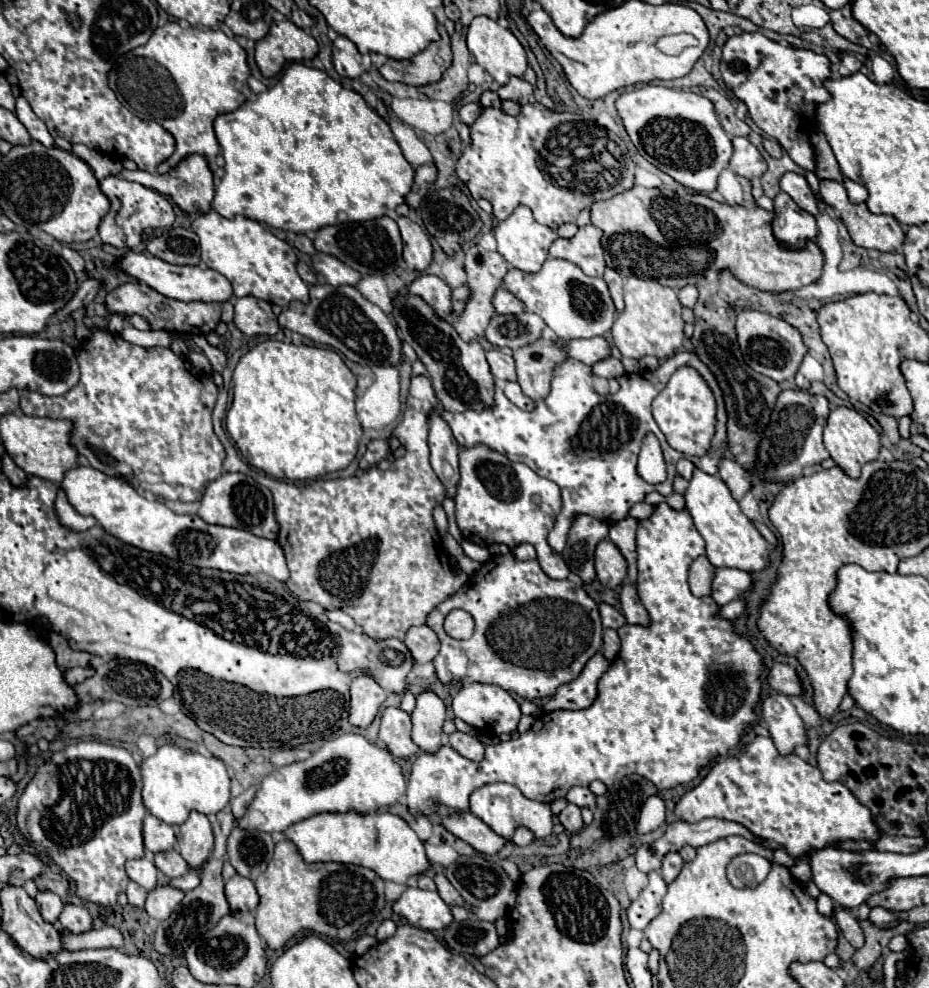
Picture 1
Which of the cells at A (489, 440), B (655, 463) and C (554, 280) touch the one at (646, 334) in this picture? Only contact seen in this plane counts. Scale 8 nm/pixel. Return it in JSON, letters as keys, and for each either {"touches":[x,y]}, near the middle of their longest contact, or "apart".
{"A":{"touches":[671,355]},"B":"apart","C":{"touches":[613,323]}}

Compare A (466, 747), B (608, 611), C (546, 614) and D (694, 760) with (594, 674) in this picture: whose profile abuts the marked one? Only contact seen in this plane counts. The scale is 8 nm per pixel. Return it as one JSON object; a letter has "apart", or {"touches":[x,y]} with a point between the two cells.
{"A":"apart","B":"apart","C":{"touches":[574,678]},"D":{"touches":[583,707]}}

